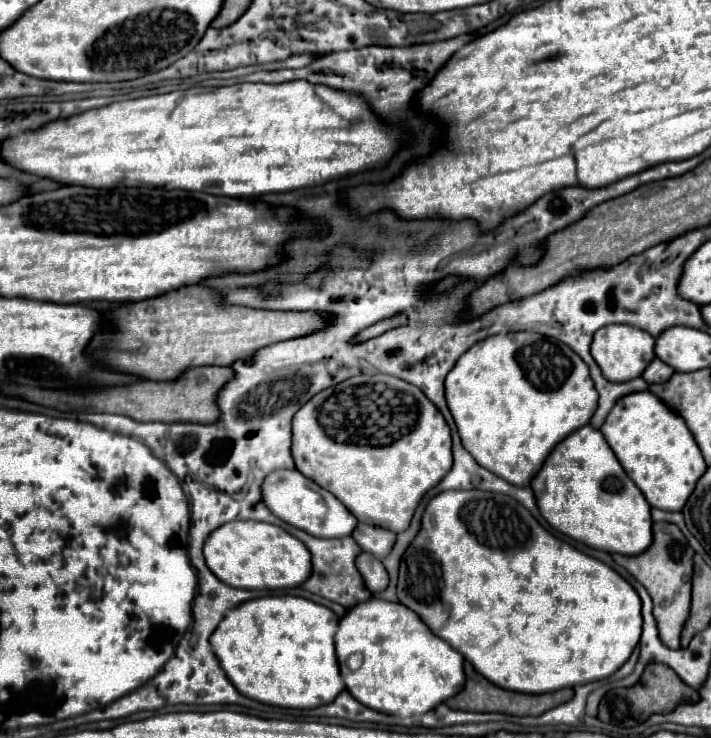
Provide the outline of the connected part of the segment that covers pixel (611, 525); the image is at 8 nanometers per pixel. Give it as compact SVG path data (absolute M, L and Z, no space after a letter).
M593 426L575 430L575 434L571 434L571 438L565 438L561 446L555 446L555 452L551 452L543 464L543 470L539 470L539 474L533 478L531 488L535 492L541 516L549 522L549 526L577 542L625 556L637 556L651 546L651 506L647 506L643 492L631 482L631 478L627 478L623 466L607 446L603 434Z

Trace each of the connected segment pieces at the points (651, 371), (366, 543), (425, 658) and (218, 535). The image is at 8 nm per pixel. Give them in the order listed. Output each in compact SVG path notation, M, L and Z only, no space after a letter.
M659 358L655 362L651 362L651 366L647 366L647 370L643 372L643 378L647 384L665 384L671 376L673 376L671 366L661 362Z
M357 524L357 528L353 530L353 538L355 542L361 546L363 552L373 554L377 560L383 560L395 546L395 538L397 534L391 530L383 530L377 526L369 526L369 524Z
M369 598L347 610L335 634L341 676L361 704L385 712L421 718L463 690L465 658L437 638L429 626L403 604Z
M227 522L207 538L203 552L209 570L221 582L243 590L297 588L311 576L311 552L303 546L303 542L295 540L283 528L267 522Z

